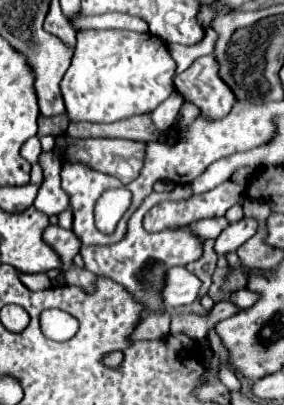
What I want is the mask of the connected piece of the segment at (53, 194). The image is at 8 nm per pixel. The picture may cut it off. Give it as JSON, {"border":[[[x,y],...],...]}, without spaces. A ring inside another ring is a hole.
{"border":[[[42,153],[40,165],[44,169],[44,181],[40,185],[34,207],[46,215],[60,215],[62,211],[66,211],[70,207],[68,195],[60,187],[62,163],[60,163],[60,159],[56,159],[54,153]]]}

